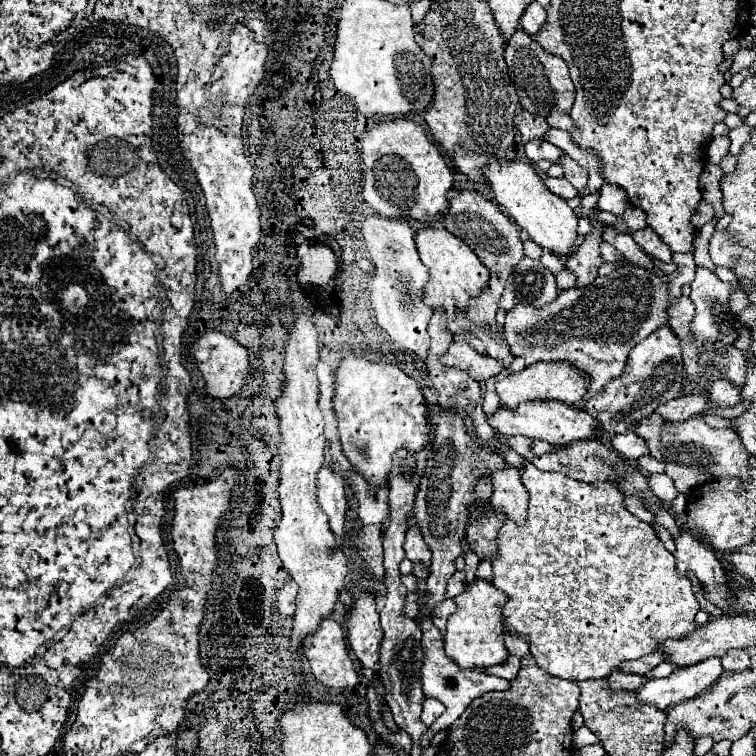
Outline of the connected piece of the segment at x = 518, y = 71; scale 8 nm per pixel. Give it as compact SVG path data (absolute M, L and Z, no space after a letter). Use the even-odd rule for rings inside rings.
M519 29L519 33L511 35L511 39L505 43L503 57L505 57L507 69L509 69L511 83L517 89L521 107L525 107L527 111L537 113L541 117L547 117L551 109L559 109L563 113L571 111L571 105L575 99L575 89L573 89L573 83L569 79L567 63L561 57L555 57L555 55L547 53L545 49L541 49L533 41L533 37L529 37L521 29Z

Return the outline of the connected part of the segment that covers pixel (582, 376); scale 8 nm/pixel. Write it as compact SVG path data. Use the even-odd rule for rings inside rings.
M555 361L555 363L535 363L525 367L519 373L511 373L505 375L497 381L497 395L501 399L501 403L509 409L515 409L521 401L533 401L533 399L553 399L553 401L563 401L567 405L575 405L579 403L585 393L589 391L589 381L587 381L587 373L571 363L563 363L563 361Z

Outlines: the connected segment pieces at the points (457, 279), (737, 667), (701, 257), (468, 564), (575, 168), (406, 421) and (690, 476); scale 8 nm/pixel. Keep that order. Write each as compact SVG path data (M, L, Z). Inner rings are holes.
M425 227L425 229L419 229L415 233L415 245L417 245L417 251L419 251L419 257L421 257L423 265L429 269L429 281L425 285L425 303L431 309L437 309L437 307L445 309L445 313L447 313L447 327L451 329L453 335L471 333L471 335L479 337L485 343L485 347L489 351L489 357L495 357L495 359L499 359L501 363L505 363L509 367L511 353L507 349L507 343L499 341L497 337L491 337L487 329L483 331L483 327L481 329L475 327L465 317L469 297L475 297L485 287L485 283L489 279L489 273L487 273L485 265L477 259L477 255L473 255L473 251L461 239L457 239L453 233L449 233L443 227ZM457 307L463 309L463 315L455 313Z
M731 649L731 651L727 651L725 657L721 659L721 663L723 663L723 669L727 673L735 673L735 671L743 671L743 669L753 667L753 661L749 659L749 655L743 649Z
M713 217L709 223L705 223L697 235L695 235L695 241L693 241L693 249L695 249L695 263L697 265L703 265L711 271L715 271L715 265L711 263L711 257L709 257L709 239L713 237L715 229L717 229L717 217Z
M463 541L463 549L465 549L465 575L467 575L467 583L473 583L477 577L475 577L475 571L477 571L477 565L479 565L479 557L471 551L471 547Z
M563 153L563 159L559 159L559 167L563 167L565 171L565 179L577 189L581 191L587 185L587 169L581 167L575 159L571 159L567 153Z
M347 355L335 371L335 391L333 391L333 411L339 421L339 441L343 455L351 461L353 467L375 487L381 487L389 479L389 469L393 467L393 453L401 447L409 451L419 451L429 441L431 427L427 425L427 405L421 393L421 387L415 379L403 373L397 365L375 363L361 359L359 355Z
M651 415L639 423L635 433L645 439L649 447L649 455L661 463L665 463L665 473L675 481L677 491L687 493L697 485L697 475L703 471L713 473L717 479L721 477L737 477L743 483L749 481L749 451L739 443L739 437L733 427L713 429L703 417L667 423L661 415Z

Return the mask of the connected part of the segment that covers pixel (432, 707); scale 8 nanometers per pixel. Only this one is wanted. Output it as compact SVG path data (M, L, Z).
M423 699L423 713L421 713L421 721L429 727L431 723L435 723L435 719L445 711L443 703L439 703L437 699Z

